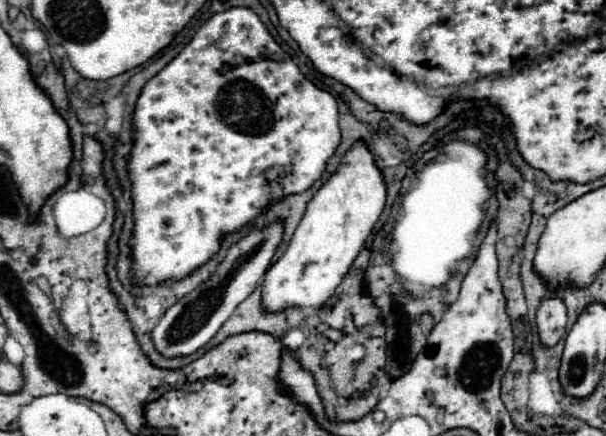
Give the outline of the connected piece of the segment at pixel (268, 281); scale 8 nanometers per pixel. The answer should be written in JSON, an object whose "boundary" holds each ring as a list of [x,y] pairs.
{"boundary":[[[356,141],[346,155],[342,157],[338,169],[332,173],[332,177],[316,191],[316,195],[310,199],[306,213],[298,225],[298,229],[292,235],[292,241],[284,255],[266,271],[262,281],[262,305],[266,311],[280,311],[292,305],[298,305],[302,309],[318,309],[324,305],[324,301],[334,293],[342,277],[348,273],[352,261],[356,259],[358,251],[362,249],[364,241],[368,239],[374,223],[378,221],[380,213],[386,205],[386,183],[382,177],[382,171],[378,169],[372,151],[364,141]]]}

